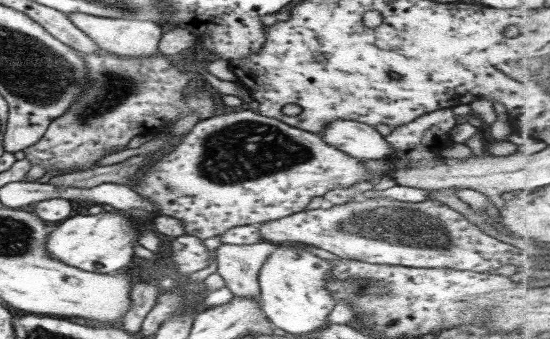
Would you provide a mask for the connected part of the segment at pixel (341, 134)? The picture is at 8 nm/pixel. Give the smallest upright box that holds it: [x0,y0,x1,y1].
[319,120,391,159]

